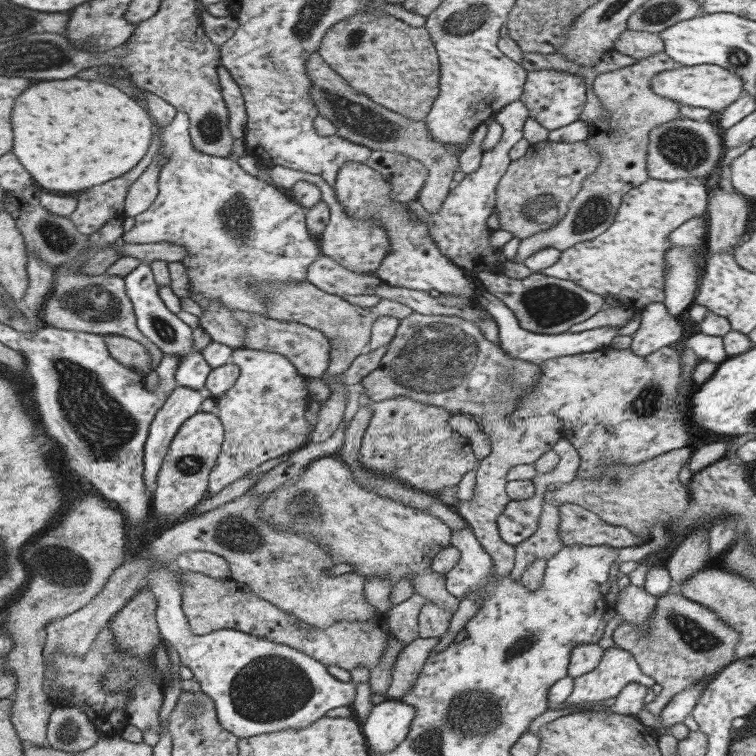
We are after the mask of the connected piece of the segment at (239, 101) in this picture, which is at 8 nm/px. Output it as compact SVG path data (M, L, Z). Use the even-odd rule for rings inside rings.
M221 65L215 69L220 87L219 94L223 101L225 101L225 107L227 107L227 128L234 138L242 136L246 123L246 112L242 94L227 69Z

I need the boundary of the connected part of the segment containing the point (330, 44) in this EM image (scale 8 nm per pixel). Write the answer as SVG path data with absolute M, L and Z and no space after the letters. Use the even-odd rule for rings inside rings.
M359 12L328 28L316 52L357 94L365 95L365 98L372 99L379 106L387 107L413 121L421 121L426 117L439 94L438 58L424 27L409 26L385 14Z

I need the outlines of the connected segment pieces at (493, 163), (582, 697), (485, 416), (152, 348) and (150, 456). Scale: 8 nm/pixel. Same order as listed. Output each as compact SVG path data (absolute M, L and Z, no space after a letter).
M513 101L497 111L492 121L501 125L502 133L499 141L489 151L482 151L480 165L471 174L454 184L447 192L439 210L431 213L431 222L427 224L429 236L435 242L438 250L448 258L457 268L472 280L480 272L498 273L500 247L489 245L490 228L486 225L486 218L492 213L495 204L495 188L510 163L508 150L522 137L522 124L526 117L522 102Z
M615 645L603 650L601 660L593 670L581 674L580 677L572 678L572 691L564 702L565 704L597 704L617 696L623 686L629 683L639 683L654 688L653 679L641 672L633 655Z
M412 312L412 314L409 314L409 316L407 316L406 318L403 318L401 321L398 322L398 328L396 329L395 335L393 335L393 338L388 342L386 352L383 354L383 357L380 359L380 364L377 366L377 368L375 368L375 370L372 370L369 374L366 374L365 376L363 376L363 378L361 378L360 382L356 385L356 389L357 390L360 389L360 394L362 394L362 396L364 396L364 397L367 397L367 399L371 400L371 402L373 402L373 403L387 400L387 399L393 398L393 397L411 398L411 399L415 399L417 402L419 402L421 404L427 404L429 406L439 406L441 408L444 408L451 415L457 414L457 413L469 414L472 416L472 420L475 422L475 424L478 424L479 431L481 433L483 432L483 434L485 435L485 437L488 440L488 444L490 446L490 452L489 452L489 454L487 454L487 456L485 456L480 461L478 461L478 466L475 468L474 488L473 488L473 494L471 494L471 495L473 495L473 498L471 498L471 500L459 502L457 508L455 508L455 510L454 510L454 514L456 516L459 516L462 519L466 520L468 527L471 528L471 530L474 534L474 537L477 539L477 542L481 545L481 548L483 548L485 553L487 553L489 555L489 557L491 557L491 560L492 560L491 575L493 575L493 577L497 577L497 579L499 579L499 577L505 577L514 568L514 546L507 544L505 541L503 541L500 538L500 536L498 535L498 530L497 530L497 526L496 526L497 517L502 513L502 510L505 508L505 505L510 501L510 498L507 496L507 493L505 492L505 485L506 485L505 474L509 470L509 467L512 467L512 466L515 466L518 464L532 464L532 463L534 463L534 461L537 460L537 458L539 458L539 456L541 456L541 454L543 454L545 451L552 449L555 442L561 437L562 423L558 420L559 418L557 418L557 416L553 416L553 414L545 414L543 416L529 416L529 418L518 418L518 419L514 418L511 420L511 412L515 411L515 407L517 407L517 401L519 401L519 397L521 397L521 395L523 395L523 393L525 393L525 391L529 391L529 389L533 389L533 387L535 387L535 383L537 383L537 379L539 379L539 373L541 373L541 370L538 368L538 364L540 364L540 362L541 361L538 361L537 363L525 363L525 362L522 362L519 360L511 359L509 356L506 356L498 348L498 346L495 345L495 343L490 343L489 341L487 341L487 339L485 339L485 337L483 337L483 335L481 334L481 331L476 324L472 324L472 322L466 322L462 318L456 318L456 316L426 316L425 314L418 314L417 312Z
M119 218L111 219L101 225L101 228L97 229L97 231L89 233L87 249L56 268L54 284L45 297L39 318L44 323L44 326L53 329L101 336L119 335L135 340L140 345L143 345L152 357L151 370L157 370L156 368L165 361L164 356L154 344L151 344L145 336L137 331L133 309L124 294L124 277L105 275L104 272L85 275L83 271L79 271L81 264L87 258L90 258L95 253L95 250L103 249L107 244L121 239L123 236L121 222L122 220Z
M175 386L171 390L171 394L163 401L163 404L159 407L159 410L155 413L153 421L150 423L146 441L143 447L143 482L145 484L145 490L151 496L155 485L156 485L156 474L161 466L161 460L163 456L167 454L169 442L180 425L189 416L193 416L197 411L200 410L199 404L203 398L199 394L199 390L191 390L191 388L185 388L185 386Z

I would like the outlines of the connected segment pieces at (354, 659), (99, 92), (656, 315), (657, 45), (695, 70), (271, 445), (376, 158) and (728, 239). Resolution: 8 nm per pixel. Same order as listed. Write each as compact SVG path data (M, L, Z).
M185 571L181 575L183 586L180 589L180 608L189 622L189 630L197 635L203 636L209 631L219 629L238 630L255 637L267 639L274 643L285 644L293 647L301 652L308 654L309 657L317 660L317 662L327 665L337 665L337 667L345 670L353 670L353 668L375 668L375 664L379 664L381 656L383 656L383 648L389 644L389 640L393 640L394 636L391 629L385 622L385 616L380 612L379 617L369 618L367 621L335 621L333 626L325 628L299 627L295 621L289 619L288 613L277 608L275 605L258 597L249 587L242 582L229 579L213 579L201 573Z
M79 78L39 82L15 98L10 152L44 192L81 192L129 172L143 158L154 126L147 111L113 86Z
M662 303L647 304L642 308L638 330L632 334L630 350L639 357L645 357L669 344L679 345L681 326L669 317Z
M625 29L613 41L613 49L633 59L642 59L664 50L664 44L658 33Z
M680 65L655 74L649 82L650 90L655 96L659 96L661 101L677 102L681 105L687 104L687 106L719 112L744 92L741 79L735 73L717 65Z
M233 349L230 363L238 367L239 374L233 386L229 387L221 396L217 396L214 408L214 413L222 425L224 434L219 454L217 454L208 476L206 494L209 497L217 494L221 488L225 488L227 484L241 478L249 470L257 468L266 460L288 454L299 449L302 444L307 444L309 431L303 412L309 402L315 403L307 393L304 376L299 374L297 369L279 354L252 349Z
M374 150L364 163L389 182L389 200L393 202L406 203L417 198L428 173L419 160L399 152Z
M716 184L708 189L705 242L709 252L727 251L742 242L741 235L745 234L749 227L752 201L733 188Z

